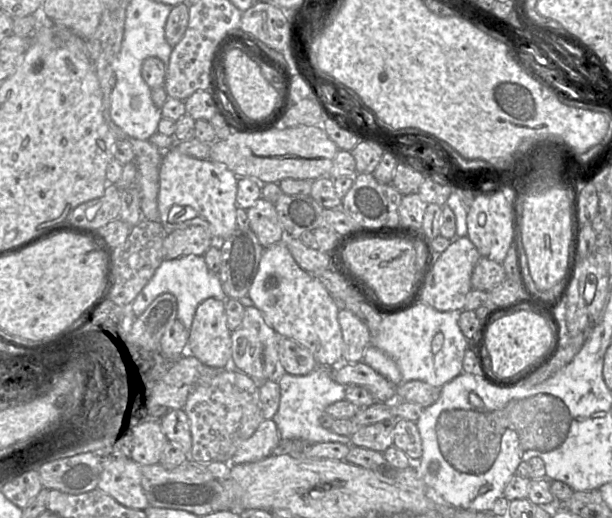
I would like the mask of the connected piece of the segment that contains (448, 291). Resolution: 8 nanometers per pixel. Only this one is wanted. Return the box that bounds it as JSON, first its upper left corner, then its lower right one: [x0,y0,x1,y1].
[417,236,481,313]

